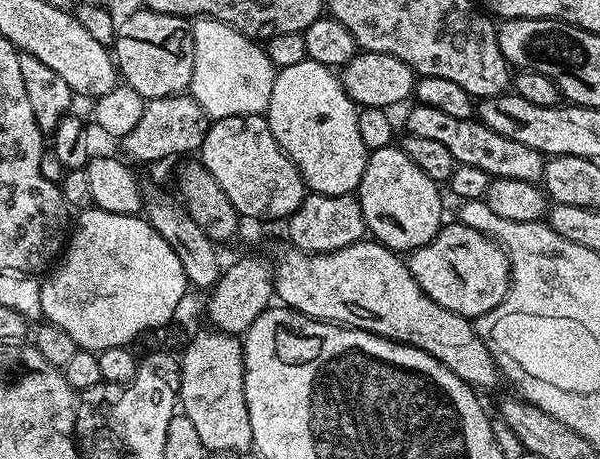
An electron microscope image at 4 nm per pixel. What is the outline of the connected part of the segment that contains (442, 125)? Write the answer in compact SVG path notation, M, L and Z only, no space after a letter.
M418 103L412 106L407 113L406 132L442 143L458 164L481 167L481 171L485 171L493 179L504 177L542 182L545 157L544 154L533 151L533 147L525 147L525 143L517 143L517 139L505 139L505 135L497 135L497 131L489 131L489 127L485 127L477 119L456 119L454 115L445 115L445 111L437 111L437 107L425 107Z

